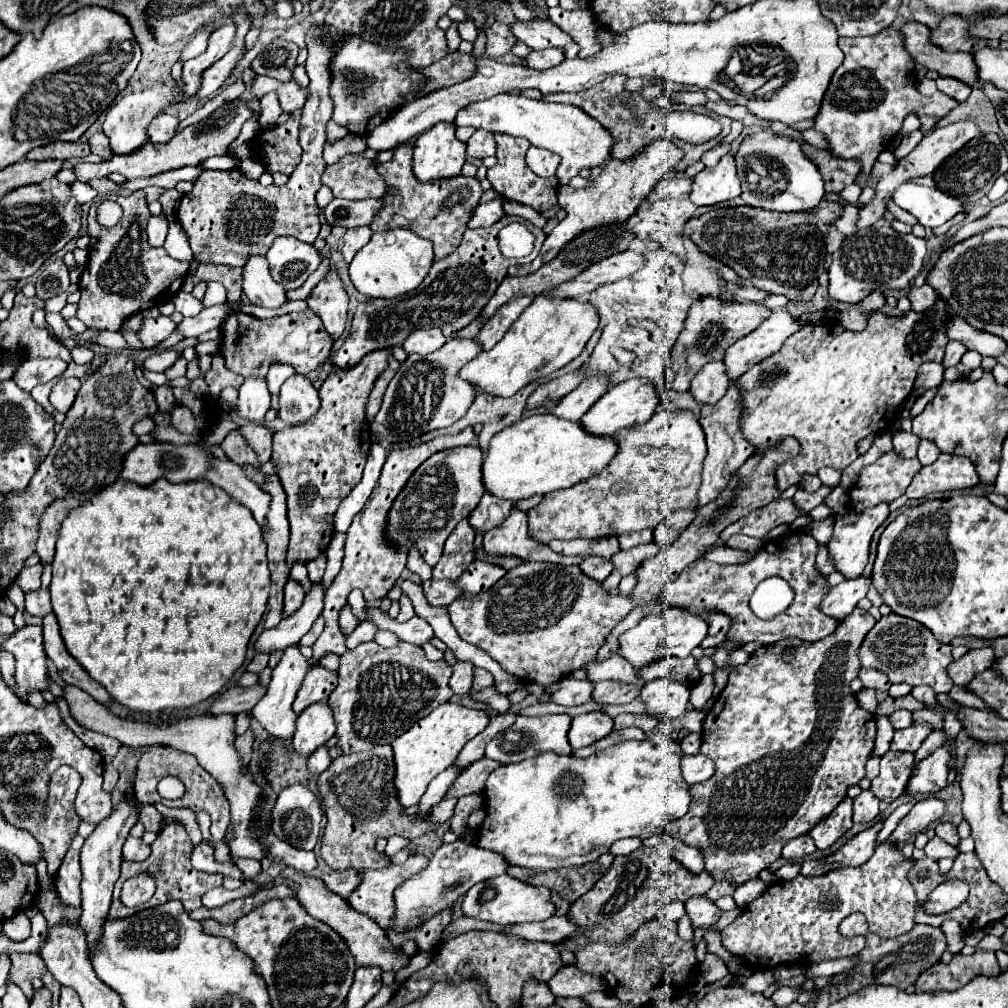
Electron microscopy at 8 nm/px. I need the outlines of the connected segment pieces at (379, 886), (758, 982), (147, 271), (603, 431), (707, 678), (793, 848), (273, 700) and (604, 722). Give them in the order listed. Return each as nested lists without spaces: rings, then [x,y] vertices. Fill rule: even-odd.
[[[411,854],[401,866],[385,866],[381,870],[359,870],[359,886],[347,898],[347,904],[359,912],[375,920],[383,930],[393,922],[393,890],[409,876],[417,874],[429,862],[421,854]]]
[[[763,970],[763,972],[755,972],[747,982],[743,982],[743,986],[745,986],[745,988],[751,988],[751,990],[755,990],[755,992],[763,992],[763,990],[769,988],[773,982],[775,982],[773,974],[771,974],[769,970]]]
[[[137,190],[129,196],[119,196],[112,192],[105,195],[103,198],[97,198],[92,203],[88,214],[88,231],[91,234],[91,242],[89,242],[89,262],[87,262],[87,268],[81,276],[81,282],[79,282],[79,290],[81,290],[81,300],[77,304],[77,318],[89,328],[89,330],[119,330],[123,320],[129,318],[131,314],[135,312],[141,312],[145,308],[155,308],[155,306],[161,306],[165,302],[169,302],[173,294],[177,294],[183,286],[183,280],[187,276],[187,270],[189,270],[189,264],[187,262],[179,262],[175,258],[171,258],[165,248],[151,248],[147,244],[147,234],[145,234],[145,220],[151,216],[149,214],[149,208],[147,208],[147,200],[145,200],[145,192],[143,190]],[[105,199],[113,200],[117,202],[121,208],[123,208],[123,216],[121,220],[117,222],[117,226],[113,228],[105,228],[101,226],[96,220],[97,209],[101,202]]]
[[[631,378],[621,384],[615,384],[609,392],[605,392],[591,406],[591,410],[579,420],[579,424],[583,426],[585,432],[593,436],[613,436],[623,428],[645,424],[655,414],[657,406],[659,406],[659,394],[653,390],[651,382],[647,378]]]
[[[705,674],[699,680],[699,684],[695,684],[691,688],[691,700],[689,700],[691,708],[693,710],[703,710],[705,702],[711,698],[711,694],[713,694],[713,674]]]
[[[805,834],[801,838],[793,838],[785,844],[783,848],[783,858],[785,860],[801,860],[801,858],[807,858],[815,852],[817,848],[813,846],[813,840]]]
[[[297,646],[285,650],[285,654],[283,654],[279,666],[273,670],[273,680],[271,680],[271,684],[267,686],[265,696],[263,696],[263,698],[257,702],[257,706],[251,710],[251,716],[271,734],[271,738],[281,740],[281,742],[287,746],[287,752],[293,752],[291,740],[293,740],[293,734],[295,734],[295,720],[297,720],[297,714],[291,710],[291,704],[293,704],[295,694],[297,694],[297,690],[299,690],[299,686],[301,686],[301,682],[303,682],[303,678],[305,678],[307,668],[309,668],[309,664],[307,664],[307,660],[301,656],[301,652],[299,652]]]
[[[591,712],[591,714],[581,714],[571,720],[569,728],[569,744],[571,748],[585,748],[591,746],[593,742],[605,738],[613,730],[613,718],[601,712]]]

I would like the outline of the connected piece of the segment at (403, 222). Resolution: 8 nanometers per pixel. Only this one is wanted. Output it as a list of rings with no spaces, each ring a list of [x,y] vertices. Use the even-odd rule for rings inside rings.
[[[401,144],[399,148],[395,148],[395,158],[391,162],[377,166],[379,174],[385,178],[389,186],[389,198],[385,198],[381,214],[373,218],[371,230],[385,232],[393,228],[407,228],[417,236],[431,240],[435,248],[435,258],[441,260],[443,256],[451,254],[461,242],[461,236],[467,230],[467,220],[477,208],[483,190],[477,178],[465,178],[465,176],[451,178],[451,182],[445,180],[445,182],[433,182],[433,186],[421,186],[421,182],[413,178],[411,162],[413,162],[413,148]],[[449,200],[453,200],[453,204]]]

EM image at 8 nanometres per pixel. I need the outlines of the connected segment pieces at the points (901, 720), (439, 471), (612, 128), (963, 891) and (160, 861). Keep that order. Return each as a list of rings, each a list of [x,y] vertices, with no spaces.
[[[897,710],[897,712],[893,712],[893,714],[889,716],[889,720],[891,720],[891,724],[893,724],[895,730],[903,730],[903,728],[909,728],[909,726],[913,724],[911,712],[907,712],[907,710]]]
[[[463,446],[441,450],[423,462],[407,480],[387,514],[385,540],[397,550],[409,552],[411,548],[417,548],[427,564],[437,564],[447,536],[459,520],[475,510],[485,492],[481,486],[481,458],[483,454],[477,446]]]
[[[613,76],[607,78],[605,82],[577,92],[577,94],[543,94],[541,96],[543,102],[561,102],[561,104],[575,104],[577,108],[581,108],[583,112],[587,112],[589,116],[593,116],[597,122],[601,122],[603,128],[607,128],[613,138],[615,138],[615,146],[613,146],[613,158],[617,158],[619,162],[623,160],[631,160],[635,158],[647,144],[651,144],[655,138],[663,136],[663,124],[661,124],[661,110],[657,112],[651,102],[647,102],[639,92],[627,92],[625,90],[625,78],[621,76]]]
[[[947,880],[939,884],[925,900],[923,908],[927,914],[945,914],[961,906],[969,896],[969,884],[963,880]]]
[[[175,824],[175,832],[173,834],[157,834],[157,840],[153,842],[151,846],[151,856],[144,862],[129,862],[123,859],[121,864],[120,877],[115,883],[113,898],[111,902],[111,910],[109,910],[109,916],[111,918],[125,918],[129,914],[135,914],[137,908],[127,908],[123,906],[120,900],[120,893],[122,884],[126,879],[136,876],[140,872],[148,872],[155,878],[157,882],[157,892],[155,896],[145,904],[145,908],[151,908],[151,906],[157,906],[157,904],[165,904],[167,900],[173,900],[173,898],[183,898],[181,902],[185,904],[185,910],[191,912],[195,908],[201,906],[201,896],[215,888],[215,886],[221,886],[223,884],[223,874],[205,874],[205,872],[199,872],[191,866],[191,840],[189,840],[189,834],[181,828],[181,824]]]

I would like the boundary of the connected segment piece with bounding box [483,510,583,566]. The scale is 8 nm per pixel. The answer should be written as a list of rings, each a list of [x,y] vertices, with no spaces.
[[[511,510],[509,518],[497,528],[483,536],[483,550],[489,556],[517,556],[527,562],[553,562],[553,564],[579,564],[581,556],[561,556],[547,546],[537,546],[527,536],[527,514]]]

